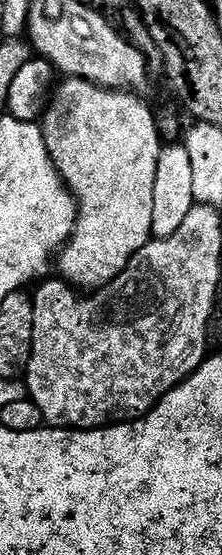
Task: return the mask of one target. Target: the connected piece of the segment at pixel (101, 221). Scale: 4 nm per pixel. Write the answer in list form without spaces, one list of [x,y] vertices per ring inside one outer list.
[[[74,77],[64,82],[52,92],[39,123],[47,153],[77,200],[77,223],[73,235],[59,252],[59,275],[78,289],[96,289],[112,281],[153,235],[151,204],[155,201],[155,165],[159,163],[163,140],[157,131],[157,115],[141,100],[140,94],[106,89]]]

